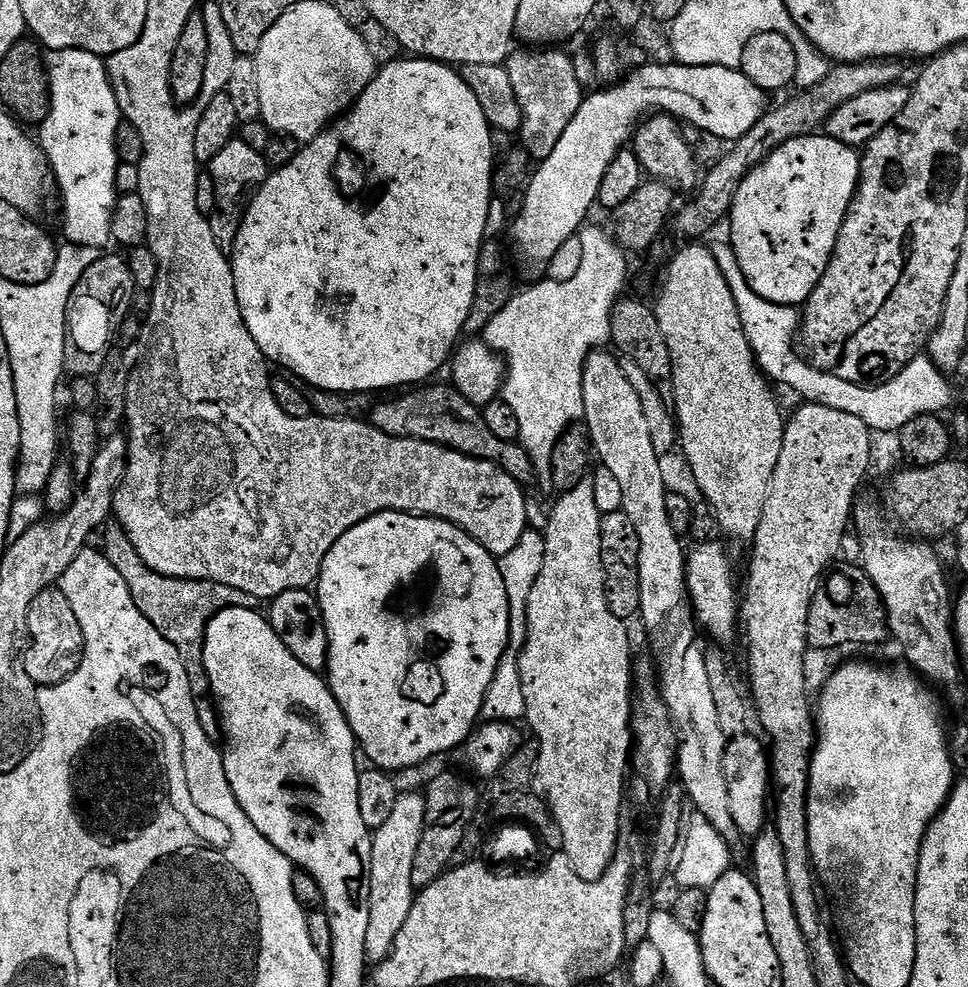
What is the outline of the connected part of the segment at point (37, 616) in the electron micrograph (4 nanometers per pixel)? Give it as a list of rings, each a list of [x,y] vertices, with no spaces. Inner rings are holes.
[[[58,586],[42,590],[42,594],[38,594],[34,598],[28,611],[28,641],[22,653],[26,674],[30,674],[30,678],[38,686],[57,684],[76,672],[76,667],[80,664],[83,653],[82,626],[78,626],[78,617],[74,614],[74,606],[70,606],[70,598],[66,598],[66,594]]]

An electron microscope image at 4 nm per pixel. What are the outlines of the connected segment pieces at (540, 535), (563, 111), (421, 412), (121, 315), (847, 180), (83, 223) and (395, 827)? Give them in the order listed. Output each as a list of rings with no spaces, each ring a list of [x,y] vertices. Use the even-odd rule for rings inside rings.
[[[540,530],[524,532],[522,538],[518,538],[518,546],[514,546],[510,554],[499,557],[502,582],[506,582],[506,602],[510,602],[510,634],[508,645],[502,654],[502,662],[498,662],[494,682],[490,682],[490,690],[486,690],[486,698],[480,711],[481,721],[520,722],[525,719],[526,698],[522,698],[520,655],[528,633],[526,602],[530,602],[530,590],[534,590],[534,582],[538,582],[538,574],[542,574],[542,562],[546,562],[546,542],[544,533]]]
[[[524,46],[513,51],[506,61],[514,95],[522,106],[522,126],[518,133],[519,143],[528,151],[533,161],[550,158],[558,138],[562,138],[570,118],[578,114],[578,106],[586,92],[576,73],[573,57],[564,52],[555,52],[552,46]],[[521,51],[521,52],[520,52]]]
[[[436,384],[433,388],[424,387],[428,386],[420,386],[415,390],[393,395],[396,396],[393,400],[382,401],[370,417],[372,427],[394,438],[440,444],[443,448],[497,464],[521,486],[528,486],[528,483],[536,480],[534,462],[530,462],[530,454],[526,454],[523,446],[515,440],[497,438],[486,426],[483,411],[467,401],[457,388],[448,384]]]
[[[108,254],[101,255],[98,262],[94,262],[94,266],[90,266],[90,270],[86,270],[86,274],[82,274],[82,278],[78,278],[78,286],[74,286],[74,290],[70,294],[70,302],[68,303],[68,333],[66,334],[66,354],[64,355],[64,371],[69,377],[75,378],[77,376],[87,376],[89,378],[96,377],[99,371],[102,370],[102,364],[106,361],[108,352],[113,351],[114,344],[112,339],[118,336],[118,333],[124,327],[124,321],[129,319],[130,313],[128,312],[132,308],[132,299],[138,296],[138,289],[134,278],[130,274],[130,266],[127,259],[123,255],[121,256],[108,256]]]
[[[823,134],[799,136],[790,142],[786,142],[782,146],[778,146],[778,150],[770,153],[769,156],[744,179],[742,186],[738,186],[738,194],[734,198],[732,211],[730,213],[730,221],[732,220],[732,237],[730,237],[730,243],[736,255],[738,266],[746,278],[746,282],[750,282],[754,294],[766,298],[766,302],[774,302],[775,304],[786,304],[789,306],[803,306],[807,304],[810,294],[818,286],[822,274],[826,274],[826,266],[830,262],[832,251],[838,242],[838,234],[842,230],[842,222],[846,218],[848,207],[851,206],[852,200],[856,197],[856,188],[860,185],[860,157],[861,153],[857,151],[857,149],[846,146],[842,142],[838,142],[829,136]]]
[[[62,50],[61,52],[49,51],[46,56],[46,67],[48,69],[48,85],[52,91],[52,105],[50,106],[50,114],[46,118],[44,124],[39,125],[38,143],[44,150],[44,155],[48,158],[51,175],[54,177],[55,187],[58,189],[58,196],[64,199],[64,237],[63,239],[69,244],[77,244],[78,246],[90,246],[91,248],[107,249],[107,244],[112,240],[112,231],[110,230],[110,218],[114,214],[114,206],[116,205],[116,131],[122,123],[120,107],[116,101],[116,95],[112,89],[112,83],[108,77],[107,63],[101,57],[83,52],[82,50]]]
[[[405,791],[394,802],[394,811],[382,827],[375,829],[370,858],[370,927],[366,929],[366,954],[368,964],[382,963],[398,938],[398,930],[406,923],[414,899],[411,872],[414,870],[414,854],[418,854],[418,842],[422,842],[422,830],[426,818],[424,797],[419,791]]]

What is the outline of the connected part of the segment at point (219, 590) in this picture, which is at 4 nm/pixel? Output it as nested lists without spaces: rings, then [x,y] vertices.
[[[112,522],[103,529],[104,545],[102,551],[105,558],[122,574],[126,586],[130,586],[130,594],[142,610],[142,614],[157,628],[178,650],[178,654],[188,666],[190,678],[190,690],[196,695],[196,709],[198,710],[198,722],[202,722],[202,730],[212,741],[221,739],[220,718],[216,714],[213,701],[209,699],[208,679],[204,669],[204,635],[208,624],[224,608],[256,608],[258,602],[250,594],[242,594],[242,590],[234,590],[230,586],[222,586],[205,580],[179,580],[158,574],[142,562],[138,550],[134,550],[134,542],[126,534],[121,524]]]

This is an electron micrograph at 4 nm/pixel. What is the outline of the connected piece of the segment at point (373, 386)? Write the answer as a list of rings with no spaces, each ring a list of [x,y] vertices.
[[[397,58],[377,71],[370,86],[366,86],[364,93],[343,116],[325,128],[310,144],[303,145],[300,153],[288,165],[275,169],[269,175],[256,191],[256,197],[248,204],[238,238],[230,249],[234,286],[242,318],[250,334],[254,334],[254,342],[258,342],[269,361],[281,360],[286,367],[292,368],[294,375],[312,384],[308,386],[329,394],[360,394],[356,392],[380,392],[383,388],[400,390],[405,386],[416,386],[427,381],[424,379],[434,375],[444,363],[444,367],[449,363],[474,302],[480,245],[486,240],[486,218],[494,199],[491,130],[474,90],[466,86],[453,65],[427,58]]]

